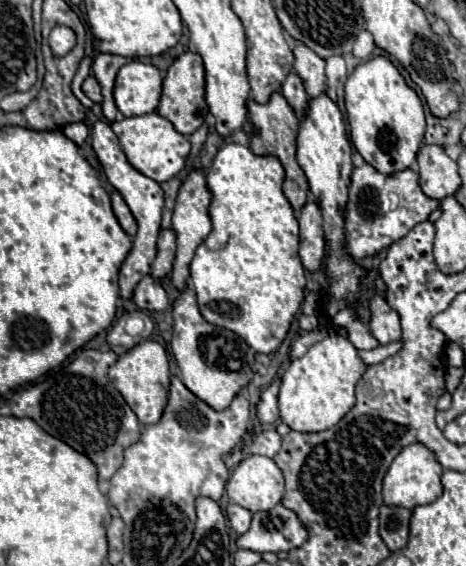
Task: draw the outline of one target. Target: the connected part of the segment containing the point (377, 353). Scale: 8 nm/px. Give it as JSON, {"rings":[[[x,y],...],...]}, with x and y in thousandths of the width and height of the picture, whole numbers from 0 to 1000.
{"rings":[[[863,599],[858,602],[845,602],[845,606],[833,606],[833,610],[815,610],[815,613],[798,617],[798,620],[777,620],[773,631],[777,631],[777,638],[785,645],[803,645],[803,641],[824,638],[837,627],[850,627],[858,617],[863,617]]]}

